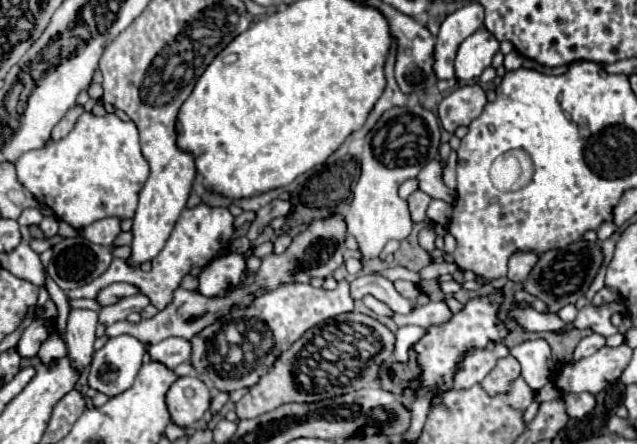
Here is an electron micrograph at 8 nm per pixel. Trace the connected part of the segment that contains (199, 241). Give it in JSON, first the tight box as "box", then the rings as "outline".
{"box":[67,205,233,309],"outline":[[[199,205],[195,209],[185,209],[171,233],[171,237],[167,239],[165,247],[161,249],[161,253],[151,261],[151,271],[149,273],[143,273],[141,269],[133,269],[129,267],[123,259],[113,259],[109,271],[105,271],[105,275],[101,275],[101,279],[95,279],[93,283],[87,283],[83,287],[77,287],[73,291],[67,291],[67,297],[69,299],[81,299],[81,297],[89,297],[89,299],[95,299],[95,295],[111,285],[111,283],[117,283],[117,281],[125,281],[125,283],[131,283],[135,287],[141,289],[143,295],[147,295],[151,299],[151,303],[157,307],[157,309],[165,309],[165,305],[169,303],[169,299],[173,297],[173,291],[179,287],[181,279],[189,273],[191,267],[201,267],[209,261],[213,261],[217,257],[217,253],[221,249],[225,249],[227,241],[231,239],[233,235],[233,215],[223,209],[223,207],[207,207],[207,205]]]}

